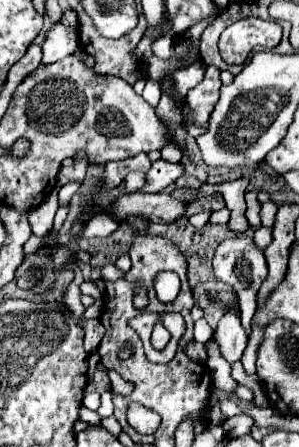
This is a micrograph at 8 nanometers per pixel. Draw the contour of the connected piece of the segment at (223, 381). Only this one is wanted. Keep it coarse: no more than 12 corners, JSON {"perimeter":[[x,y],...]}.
{"perimeter":[[209,341],[213,383],[225,391],[237,387],[231,367],[221,357],[217,343]]}

